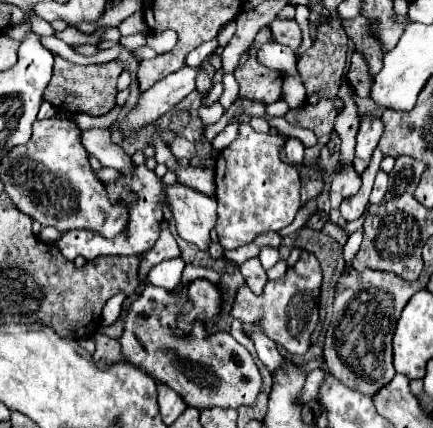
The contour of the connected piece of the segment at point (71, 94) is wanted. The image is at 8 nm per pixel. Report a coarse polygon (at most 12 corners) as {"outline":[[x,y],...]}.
{"outline":[[54,56],[44,100],[58,112],[102,116],[122,62],[76,66]]}

